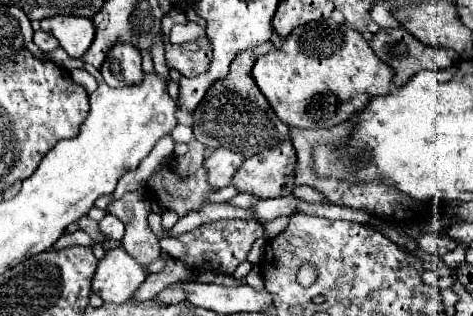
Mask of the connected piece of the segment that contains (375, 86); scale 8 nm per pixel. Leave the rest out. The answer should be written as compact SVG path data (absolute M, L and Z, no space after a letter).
M325 19L297 27L277 51L273 49L255 61L251 75L283 123L329 129L355 117L371 97L387 95L393 69L373 53L361 33L345 23L337 25L333 19Z

